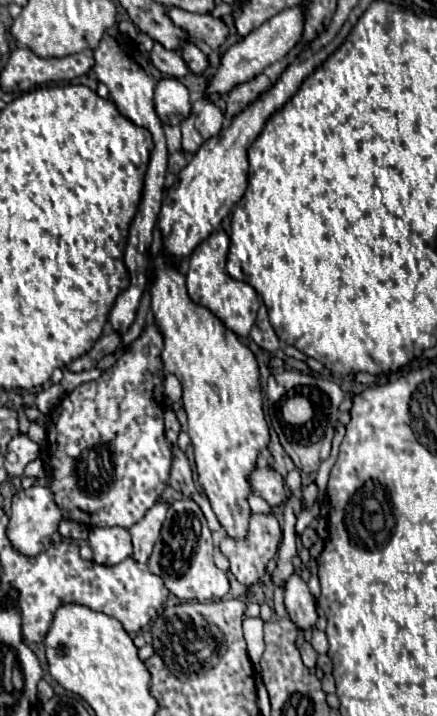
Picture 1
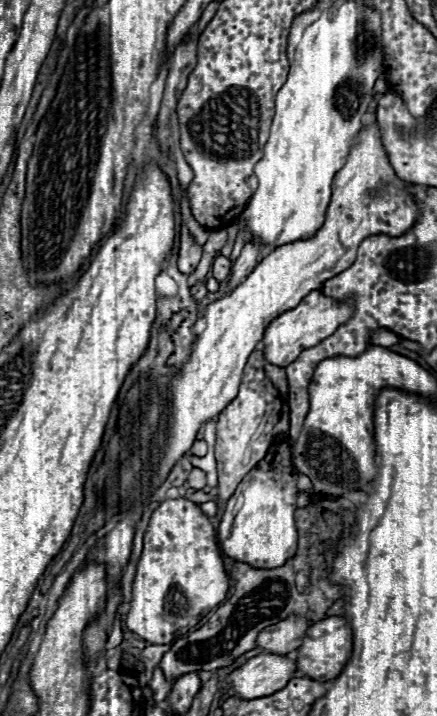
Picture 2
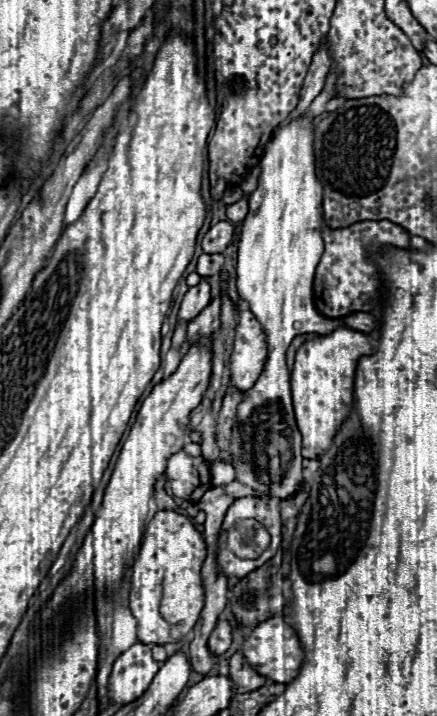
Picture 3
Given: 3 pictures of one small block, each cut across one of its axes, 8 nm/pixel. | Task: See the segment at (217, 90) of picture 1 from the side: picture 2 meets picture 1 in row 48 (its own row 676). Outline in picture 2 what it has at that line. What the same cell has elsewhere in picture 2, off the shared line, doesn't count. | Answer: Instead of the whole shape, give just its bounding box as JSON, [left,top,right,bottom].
[226,654,296,700]

